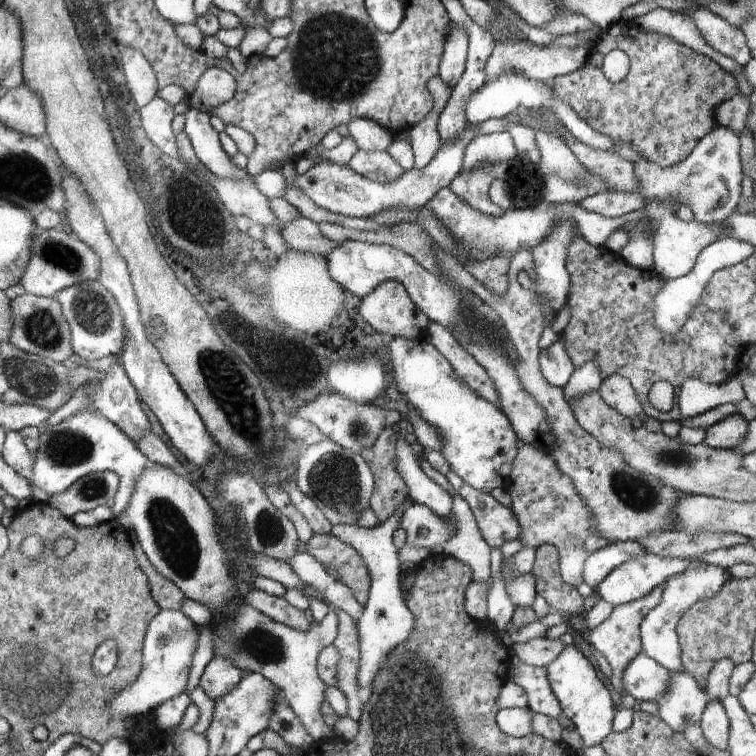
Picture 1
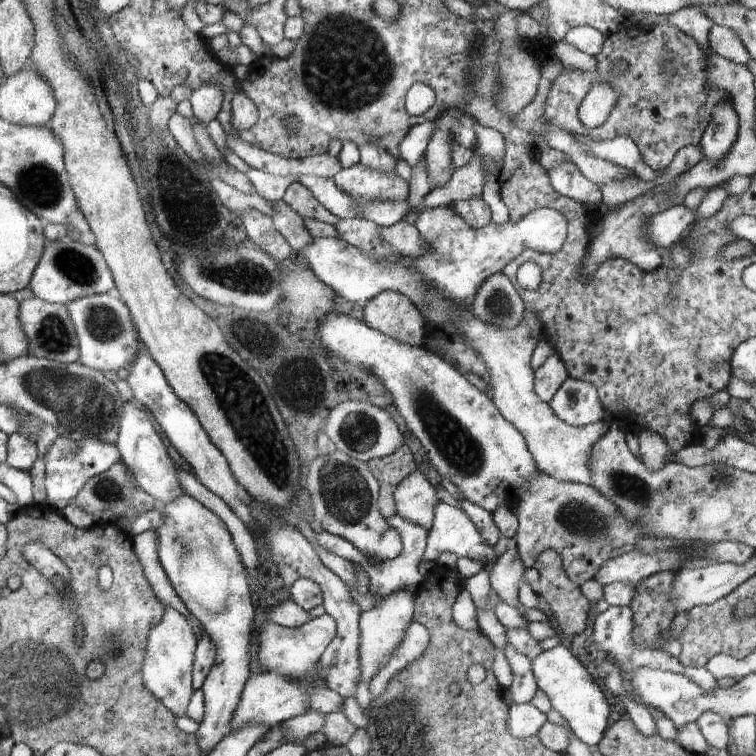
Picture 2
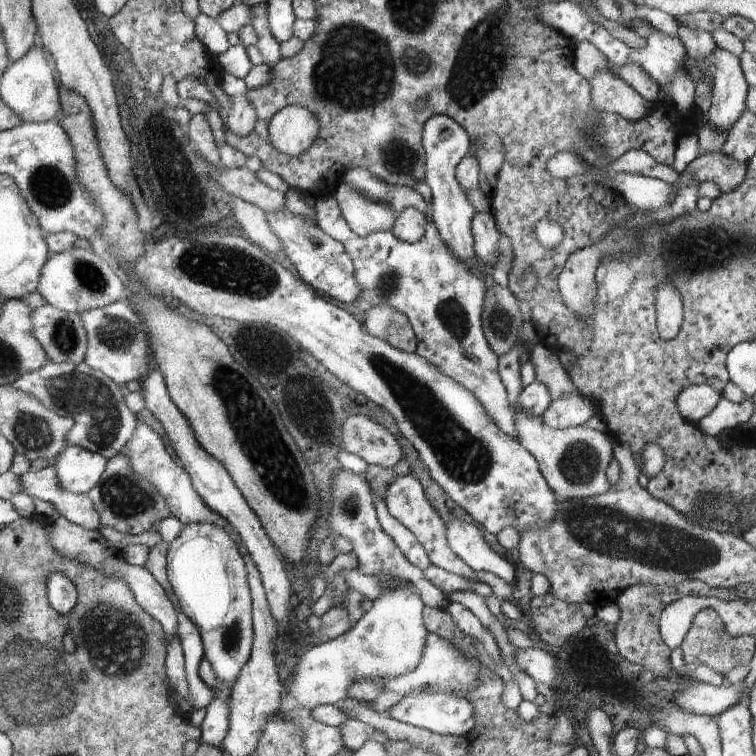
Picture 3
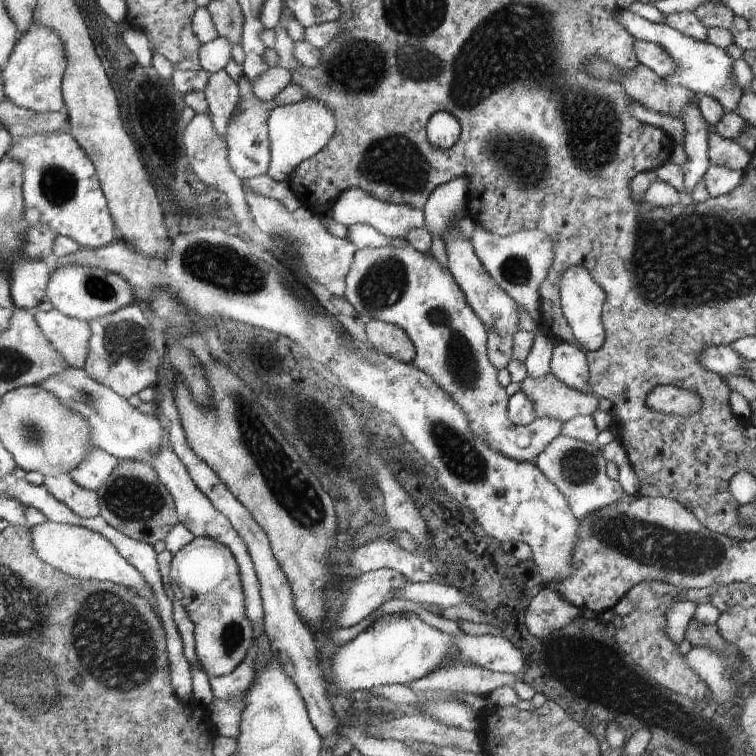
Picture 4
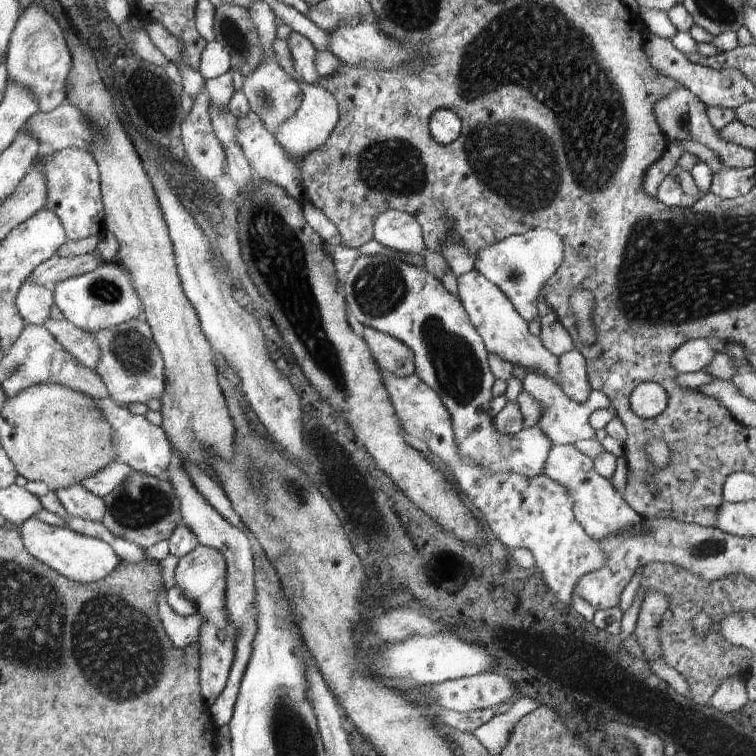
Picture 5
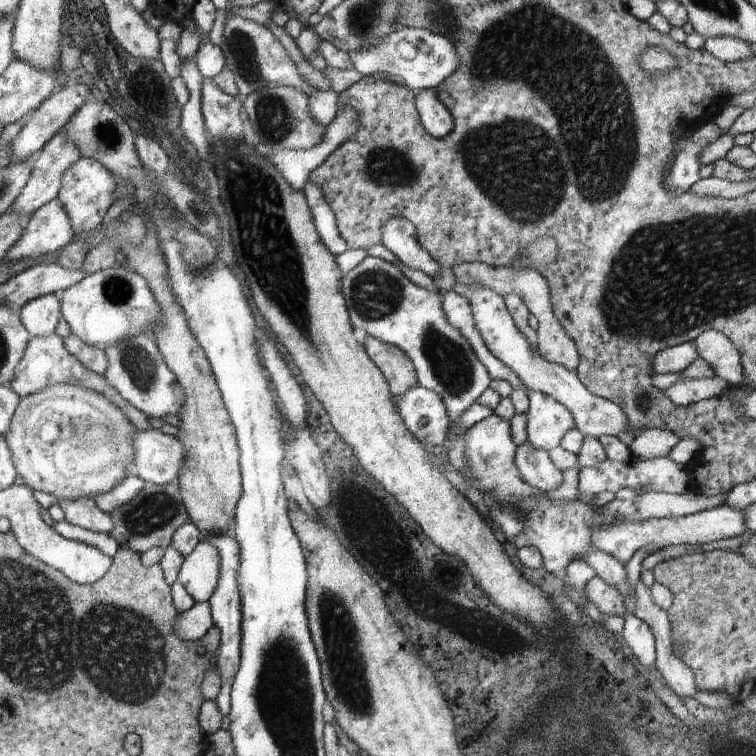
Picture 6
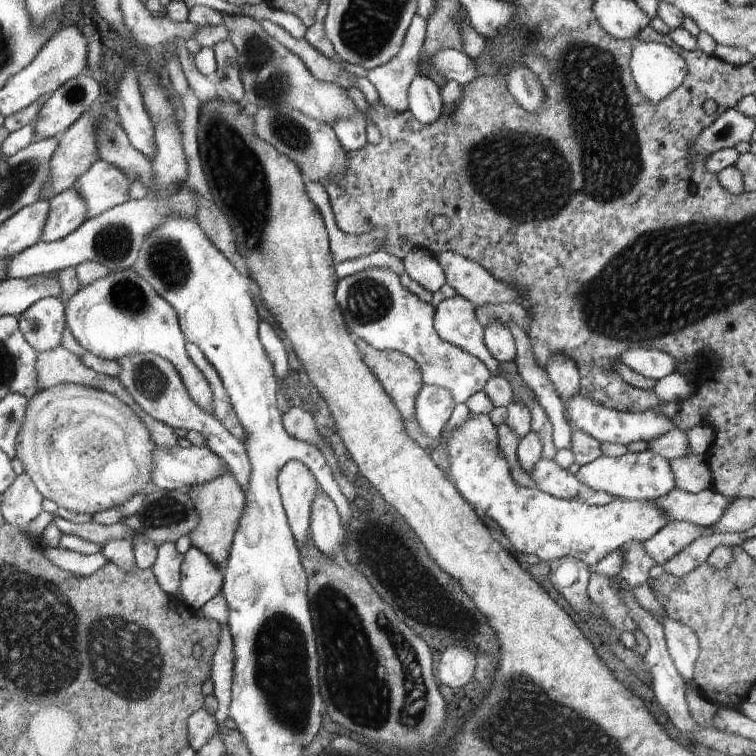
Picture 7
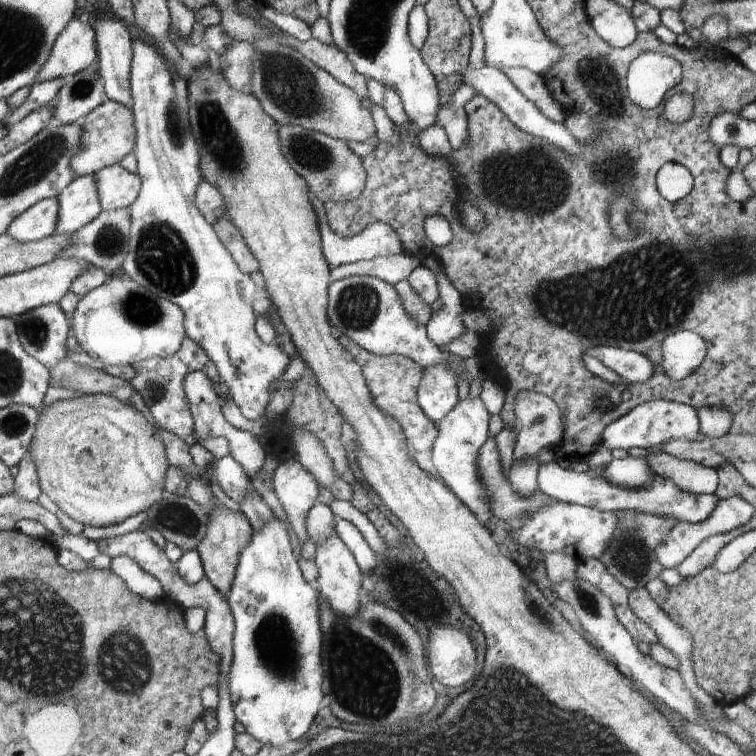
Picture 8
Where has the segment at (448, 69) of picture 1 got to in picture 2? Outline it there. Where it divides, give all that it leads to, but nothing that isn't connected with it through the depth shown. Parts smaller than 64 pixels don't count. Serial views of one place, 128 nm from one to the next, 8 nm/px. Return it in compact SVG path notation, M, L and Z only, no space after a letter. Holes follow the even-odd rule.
M439 112L434 120L422 122L412 126L408 133L404 136L398 150L400 151L400 158L404 159L411 167L415 166L420 160L430 141L433 124L446 112Z

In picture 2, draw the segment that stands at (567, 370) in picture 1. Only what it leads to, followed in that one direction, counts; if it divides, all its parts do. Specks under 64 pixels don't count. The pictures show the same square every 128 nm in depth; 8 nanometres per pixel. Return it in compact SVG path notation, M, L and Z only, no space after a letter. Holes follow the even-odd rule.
M552 353L552 356L544 361L544 366L540 366L533 373L534 392L546 404L550 404L556 398L556 392L564 384L564 381L569 378L562 358L556 353Z

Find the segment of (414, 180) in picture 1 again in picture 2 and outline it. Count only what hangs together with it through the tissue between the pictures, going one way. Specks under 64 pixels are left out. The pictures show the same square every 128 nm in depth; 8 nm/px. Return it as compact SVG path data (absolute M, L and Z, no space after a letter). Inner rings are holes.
M306 175L302 179L303 185L312 192L312 196L340 218L363 218L375 222L380 227L398 224L408 214L410 206L408 199L394 200L394 202L356 202L352 196L342 192L332 178L322 178Z

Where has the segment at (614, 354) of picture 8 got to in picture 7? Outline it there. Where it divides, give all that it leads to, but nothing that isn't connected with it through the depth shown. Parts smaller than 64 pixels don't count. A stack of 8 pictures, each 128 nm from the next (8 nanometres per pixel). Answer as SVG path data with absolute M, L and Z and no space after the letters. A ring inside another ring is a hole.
M626 350L618 362L650 380L660 380L676 370L676 360L659 350Z

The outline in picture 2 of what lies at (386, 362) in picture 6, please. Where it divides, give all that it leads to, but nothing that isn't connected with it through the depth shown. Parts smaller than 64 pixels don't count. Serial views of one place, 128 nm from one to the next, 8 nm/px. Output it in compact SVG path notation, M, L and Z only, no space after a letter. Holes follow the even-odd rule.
M384 291L369 300L364 323L386 336L410 346L424 346L424 320L418 309L401 292Z

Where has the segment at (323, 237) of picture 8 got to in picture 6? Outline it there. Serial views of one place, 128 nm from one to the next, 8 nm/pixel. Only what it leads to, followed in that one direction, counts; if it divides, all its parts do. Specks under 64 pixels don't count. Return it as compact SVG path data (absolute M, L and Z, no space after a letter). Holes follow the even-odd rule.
M308 178L308 181L304 184L303 193L308 208L310 208L310 214L312 214L316 232L320 234L322 242L324 242L326 248L328 248L334 256L342 254L348 249L347 244L338 230L334 213L330 206L328 206L328 202L324 200L326 196L322 194L322 188L316 186L316 184Z

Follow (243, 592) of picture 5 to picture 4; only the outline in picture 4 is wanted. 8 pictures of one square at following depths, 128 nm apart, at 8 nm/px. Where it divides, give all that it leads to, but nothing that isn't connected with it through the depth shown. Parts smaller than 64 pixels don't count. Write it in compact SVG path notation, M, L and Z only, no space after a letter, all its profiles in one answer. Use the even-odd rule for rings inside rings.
M160 447L158 450L152 452L152 464L151 467L156 471L156 474L160 478L160 482L166 486L170 491L174 504L176 507L176 512L179 518L179 523L192 532L196 538L212 538L220 544L224 544L236 564L238 564L238 572L240 572L240 582L242 582L242 590L244 590L244 614L246 618L250 620L252 624L252 646L248 648L248 654L244 656L244 660L234 668L230 674L226 676L221 676L219 678L210 677L210 686L215 699L218 700L232 700L232 698L244 698L244 694L250 688L251 681L256 668L256 642L258 642L258 636L266 630L264 629L264 610L263 602L260 594L260 584L258 577L256 576L255 568L252 562L252 558L244 544L244 540L240 538L240 535L236 532L236 529L232 526L232 523L220 512L213 504L210 499L198 490L198 487L192 482L186 467L180 459L174 454L174 452L167 450L166 447Z

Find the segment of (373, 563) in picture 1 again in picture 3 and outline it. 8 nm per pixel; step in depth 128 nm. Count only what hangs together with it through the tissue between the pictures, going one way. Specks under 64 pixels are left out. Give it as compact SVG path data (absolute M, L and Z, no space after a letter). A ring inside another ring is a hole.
M430 632L426 638L426 644L424 644L422 660L418 662L418 666L402 676L388 678L384 681L384 688L388 692L398 692L402 695L434 690L465 697L468 690L474 690L478 686L480 686L480 668L476 666L476 662L472 658L462 656L448 640Z

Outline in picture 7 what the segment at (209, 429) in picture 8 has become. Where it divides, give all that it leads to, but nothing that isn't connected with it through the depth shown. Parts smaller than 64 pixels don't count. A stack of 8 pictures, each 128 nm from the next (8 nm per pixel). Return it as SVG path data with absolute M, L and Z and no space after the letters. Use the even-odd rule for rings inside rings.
M131 268L109 272L106 278L81 286L65 308L67 327L90 354L113 361L147 352L167 358L182 377L192 402L200 410L214 414L212 390L194 363L192 349L181 331L176 310Z

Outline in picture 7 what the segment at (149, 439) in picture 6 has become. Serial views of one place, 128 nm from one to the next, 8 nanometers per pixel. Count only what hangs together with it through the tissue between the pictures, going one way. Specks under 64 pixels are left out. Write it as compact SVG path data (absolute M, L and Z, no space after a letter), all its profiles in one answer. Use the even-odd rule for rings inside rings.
M172 446L168 450L160 450L155 448L152 452L152 481L158 489L162 490L189 490L194 486L202 486L210 480L216 480L218 476L222 476L228 468L228 464L214 454L209 447L188 446Z

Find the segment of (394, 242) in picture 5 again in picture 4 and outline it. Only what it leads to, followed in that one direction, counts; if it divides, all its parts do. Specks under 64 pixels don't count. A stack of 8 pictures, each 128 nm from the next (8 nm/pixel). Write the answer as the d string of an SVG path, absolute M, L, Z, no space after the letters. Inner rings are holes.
M350 188L350 190L342 192L340 198L334 201L330 212L333 220L345 227L362 223L368 227L376 228L386 238L395 238L400 241L404 239L411 228L425 228L423 210L416 210L416 208L410 208L410 206L404 206L404 204L397 205L376 200L372 194L364 192L362 188Z

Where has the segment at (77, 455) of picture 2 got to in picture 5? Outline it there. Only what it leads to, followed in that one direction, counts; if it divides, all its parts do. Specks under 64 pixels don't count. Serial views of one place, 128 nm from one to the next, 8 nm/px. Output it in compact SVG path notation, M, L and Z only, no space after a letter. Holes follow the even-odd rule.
M117 460L116 462L110 462L98 474L84 478L80 484L92 492L92 494L104 498L110 492L114 492L120 484L124 484L130 478L132 471L128 465L122 464L122 462Z

